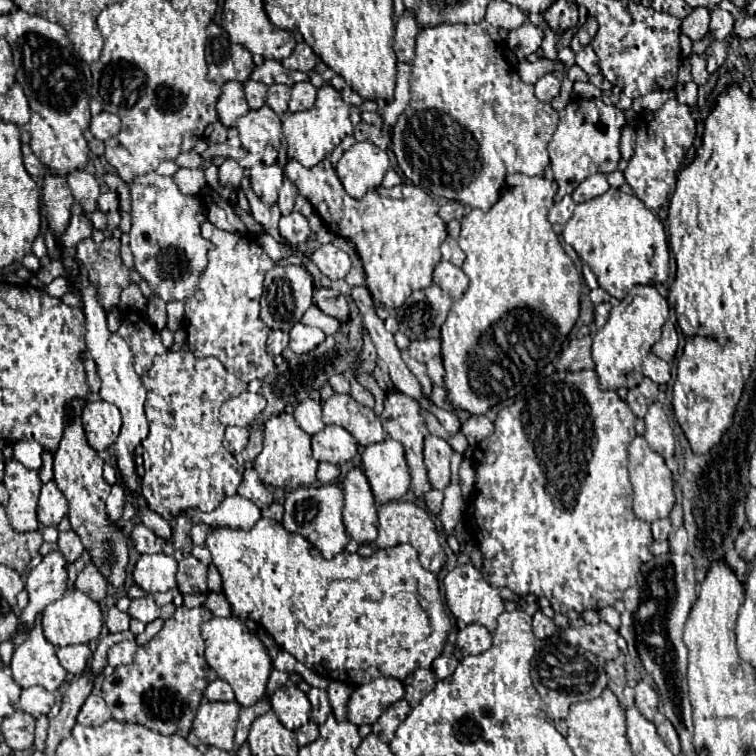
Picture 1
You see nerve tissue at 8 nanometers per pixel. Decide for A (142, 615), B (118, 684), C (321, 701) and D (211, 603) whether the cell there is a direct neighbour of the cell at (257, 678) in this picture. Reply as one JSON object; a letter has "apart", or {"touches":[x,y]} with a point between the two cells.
{"A":"apart","B":{"touches":[204,642]},"C":"apart","D":{"touches":[222,616]}}

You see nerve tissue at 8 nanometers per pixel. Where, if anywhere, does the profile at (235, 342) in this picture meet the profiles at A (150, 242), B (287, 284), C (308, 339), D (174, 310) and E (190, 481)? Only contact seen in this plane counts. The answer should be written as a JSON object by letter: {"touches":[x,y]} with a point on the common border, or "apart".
{"A":{"touches":[207,260]},"B":{"touches":[261,297]},"C":"apart","D":{"touches":[184,315]},"E":{"touches":[219,362]}}

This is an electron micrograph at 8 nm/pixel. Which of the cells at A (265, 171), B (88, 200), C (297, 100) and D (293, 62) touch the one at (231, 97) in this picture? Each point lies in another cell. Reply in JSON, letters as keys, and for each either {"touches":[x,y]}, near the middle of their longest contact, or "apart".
{"A":"apart","B":"apart","C":"apart","D":"apart"}

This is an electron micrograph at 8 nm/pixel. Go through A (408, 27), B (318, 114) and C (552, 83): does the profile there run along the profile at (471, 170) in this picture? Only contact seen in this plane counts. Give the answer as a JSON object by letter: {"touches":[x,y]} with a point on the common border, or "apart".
{"A":{"touches":[415,47]},"B":"apart","C":{"touches":[536,96]}}

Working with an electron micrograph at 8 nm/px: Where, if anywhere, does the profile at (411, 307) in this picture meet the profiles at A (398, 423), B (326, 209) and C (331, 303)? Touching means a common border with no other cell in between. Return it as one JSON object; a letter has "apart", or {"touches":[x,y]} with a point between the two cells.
{"A":"apart","B":{"touches":[411,293]},"C":"apart"}

